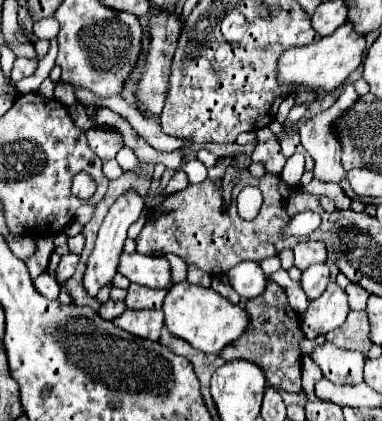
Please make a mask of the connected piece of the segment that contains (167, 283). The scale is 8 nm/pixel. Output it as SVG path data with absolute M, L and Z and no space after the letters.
M123 252L117 270L135 284L161 288L161 290L169 290L173 286L171 268L167 258L163 256L141 256L141 254Z

